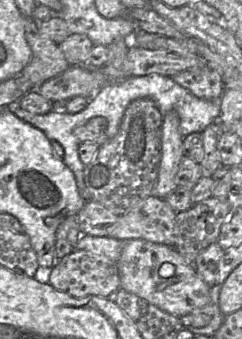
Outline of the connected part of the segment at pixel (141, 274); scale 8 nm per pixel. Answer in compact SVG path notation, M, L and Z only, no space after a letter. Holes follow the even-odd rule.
M129 239L122 242L121 256L116 262L120 275L121 289L139 296L159 309L179 318L187 317L192 313L206 313L211 316L211 287L204 282L195 267L189 264L174 246L154 243L144 239ZM164 263L174 265L175 273L170 278L162 278L159 274L160 267Z

